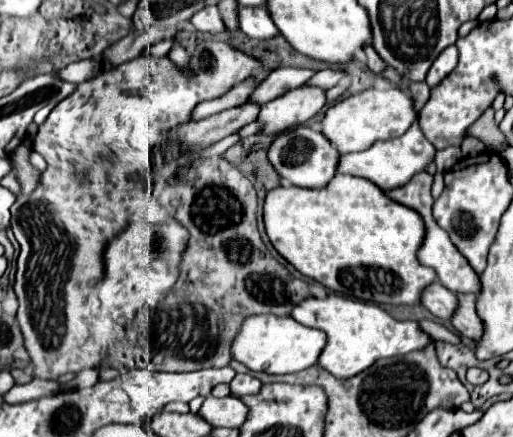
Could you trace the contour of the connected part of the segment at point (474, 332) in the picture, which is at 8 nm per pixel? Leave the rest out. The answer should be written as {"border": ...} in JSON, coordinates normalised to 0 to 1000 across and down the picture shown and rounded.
{"border":[[[893,673],[893,700],[877,728],[885,755],[920,778],[928,778],[940,764],[940,737],[932,737],[924,686],[924,673]]]}

